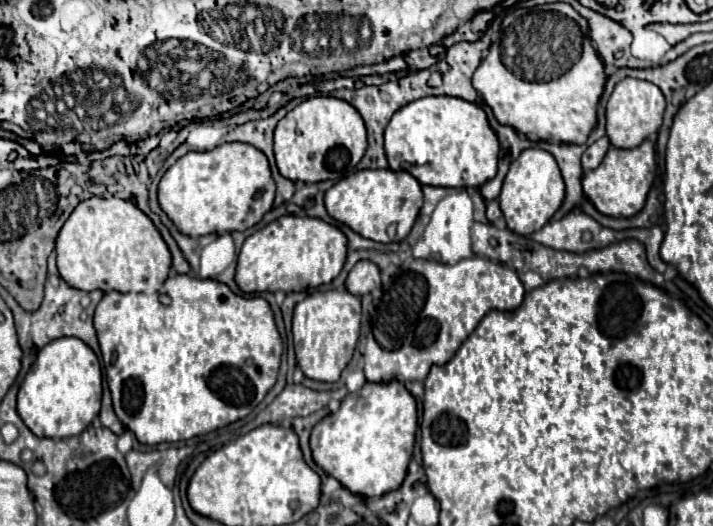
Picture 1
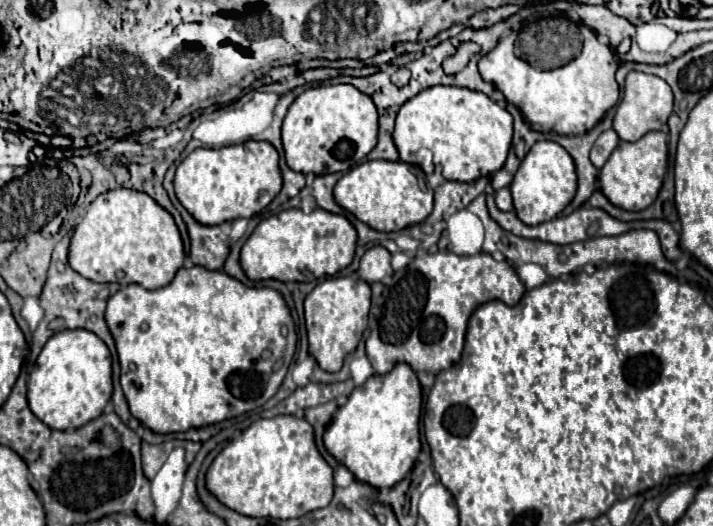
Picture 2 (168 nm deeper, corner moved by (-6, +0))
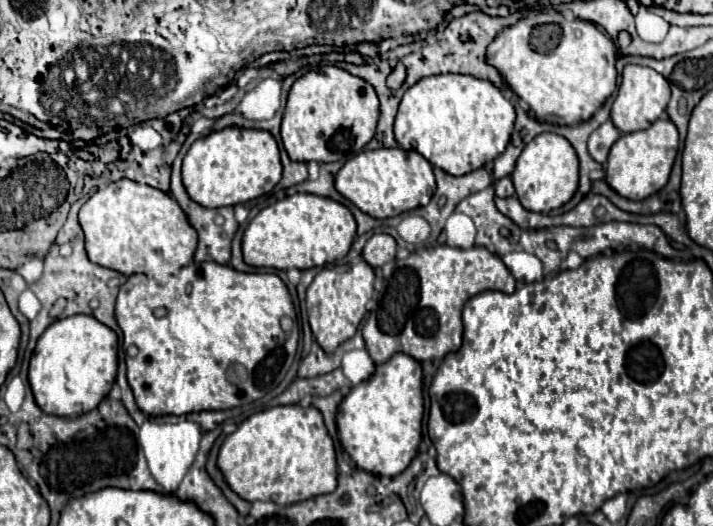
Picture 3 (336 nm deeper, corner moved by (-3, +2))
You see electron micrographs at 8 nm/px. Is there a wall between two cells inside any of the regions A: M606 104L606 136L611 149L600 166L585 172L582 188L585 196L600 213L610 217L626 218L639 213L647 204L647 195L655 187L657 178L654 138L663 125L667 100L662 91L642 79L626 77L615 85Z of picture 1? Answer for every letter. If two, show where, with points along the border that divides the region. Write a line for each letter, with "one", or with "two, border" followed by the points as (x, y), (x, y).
A: two, border (651, 139), (646, 138), (638, 146), (631, 148), (611, 146)

